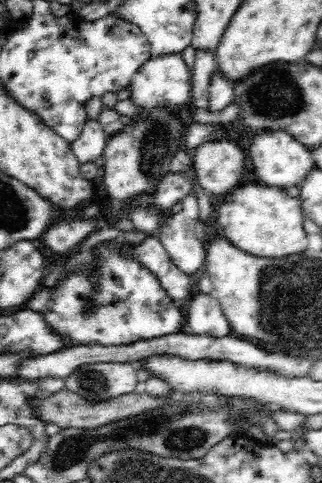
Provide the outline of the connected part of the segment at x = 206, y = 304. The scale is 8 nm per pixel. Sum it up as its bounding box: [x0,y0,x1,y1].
[185,292,231,337]

